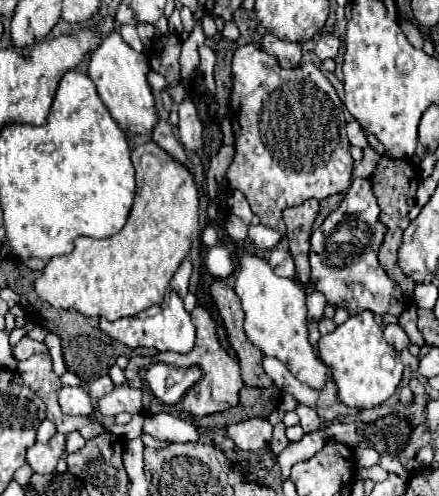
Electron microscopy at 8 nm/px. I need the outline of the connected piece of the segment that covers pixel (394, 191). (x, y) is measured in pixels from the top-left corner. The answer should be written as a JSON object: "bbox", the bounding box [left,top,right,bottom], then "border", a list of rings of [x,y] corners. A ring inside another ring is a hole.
{"bbox":[370,157,418,301],"border":[[[380,157],[378,163],[376,163],[376,169],[372,171],[370,175],[370,181],[372,181],[372,191],[376,193],[376,201],[380,205],[380,221],[386,225],[386,235],[384,235],[384,243],[380,247],[380,253],[378,253],[378,261],[380,261],[380,267],[400,285],[400,289],[404,289],[404,297],[408,297],[412,301],[412,289],[414,289],[414,281],[410,277],[406,277],[398,263],[396,263],[396,251],[402,243],[402,231],[408,227],[410,223],[410,217],[408,217],[408,203],[410,203],[410,209],[414,207],[414,199],[416,199],[416,187],[418,187],[418,169],[414,167],[414,163],[406,161],[406,159],[390,159],[390,157]]]}

